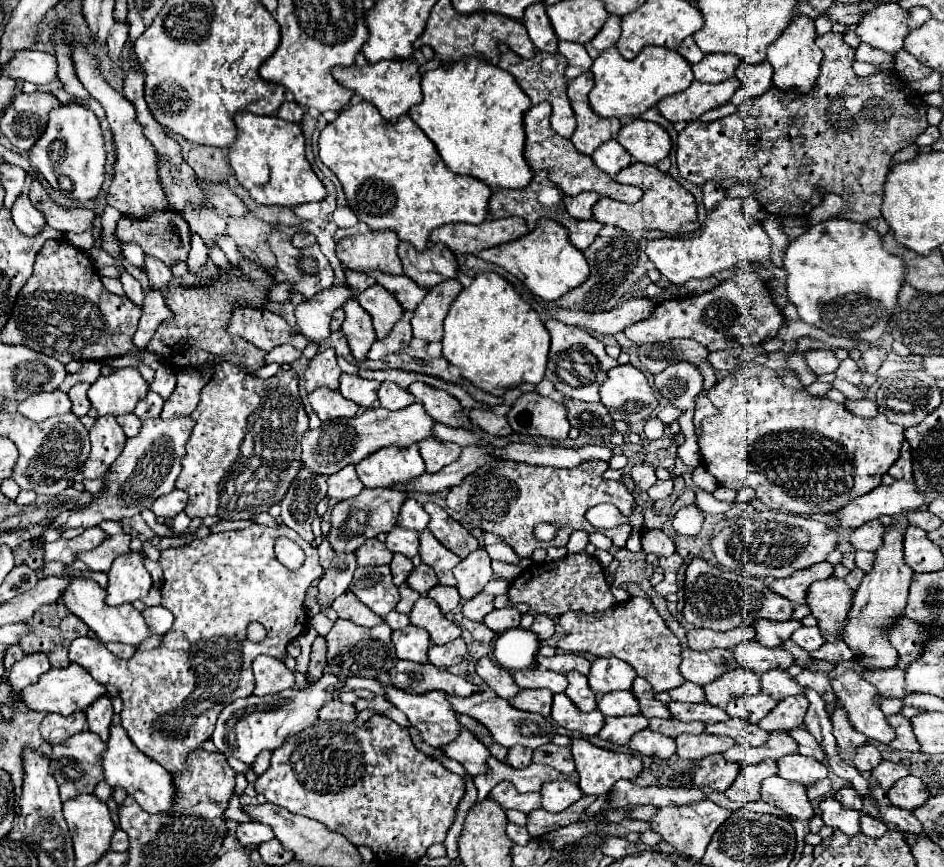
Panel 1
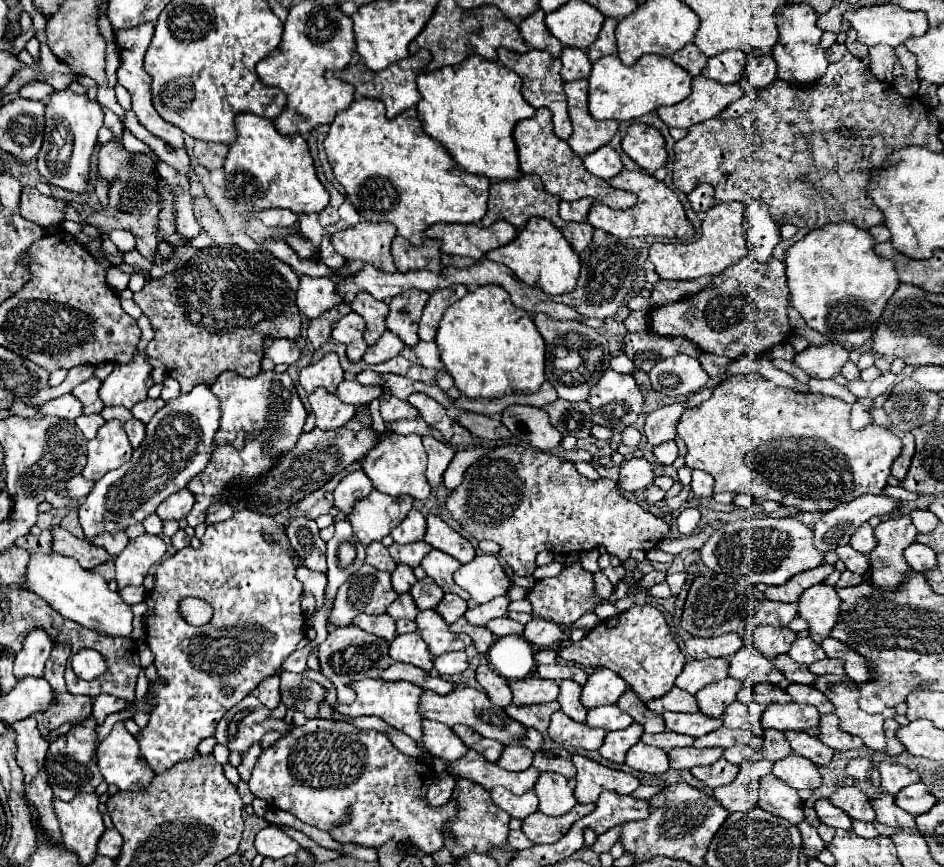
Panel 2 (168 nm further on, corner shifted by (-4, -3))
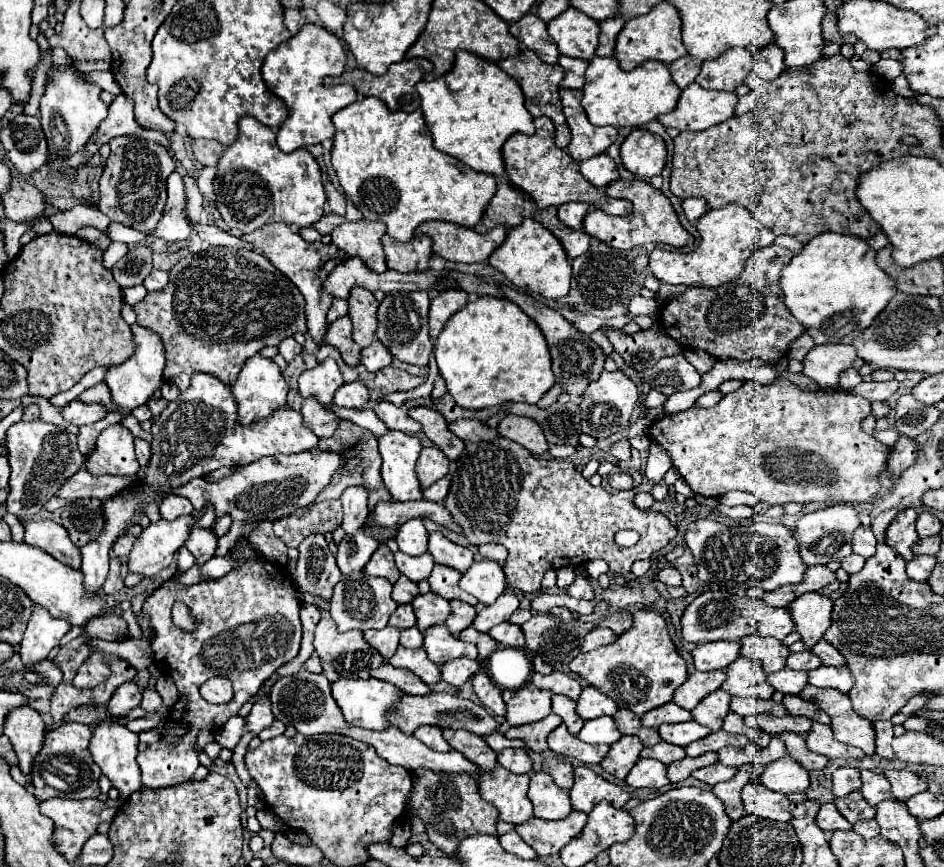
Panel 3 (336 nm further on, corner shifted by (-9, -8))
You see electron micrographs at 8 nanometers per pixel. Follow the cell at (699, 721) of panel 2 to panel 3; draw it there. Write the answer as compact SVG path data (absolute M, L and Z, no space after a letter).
M689 720L689 722L679 722L679 724L665 724L657 730L661 734L661 740L669 742L669 744L677 744L677 746L687 746L695 740L701 740L705 738L709 732L709 728L697 724L695 720Z

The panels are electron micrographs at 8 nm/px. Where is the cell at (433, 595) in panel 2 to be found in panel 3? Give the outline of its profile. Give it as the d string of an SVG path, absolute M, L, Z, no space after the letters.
M429 592L425 596L417 596L411 604L413 604L415 616L417 616L417 626L421 628L421 632L425 632L431 626L445 624L447 616L449 616L449 602L435 596L433 592Z

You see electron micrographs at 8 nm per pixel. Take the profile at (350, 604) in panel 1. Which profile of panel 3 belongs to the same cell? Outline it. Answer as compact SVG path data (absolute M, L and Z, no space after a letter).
M385 626L383 630L367 630L363 632L365 640L385 658L385 662L395 654L397 646L399 646L399 630Z

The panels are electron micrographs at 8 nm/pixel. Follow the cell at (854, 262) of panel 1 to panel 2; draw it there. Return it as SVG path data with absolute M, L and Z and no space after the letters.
M838 223L838 225L824 225L822 229L810 231L806 237L796 241L786 251L786 277L790 289L790 303L802 315L808 327L816 329L818 333L834 339L834 341L848 341L854 347L862 347L872 341L876 331L876 319L884 313L888 299L900 285L900 279L894 269L894 261L876 255L874 239L866 229L856 227L854 223Z

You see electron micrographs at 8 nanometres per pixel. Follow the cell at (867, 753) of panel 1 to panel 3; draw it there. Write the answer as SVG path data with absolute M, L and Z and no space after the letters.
M849 766L837 768L831 774L831 778L833 778L833 794L837 798L847 796L847 794L851 794L851 792L861 788L861 780L859 780L859 770L857 768L849 768Z

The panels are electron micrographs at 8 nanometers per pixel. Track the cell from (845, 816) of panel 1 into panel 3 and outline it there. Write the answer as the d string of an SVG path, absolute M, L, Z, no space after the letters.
M833 802L821 804L821 810L817 814L817 826L821 830L851 830L851 824L839 814Z

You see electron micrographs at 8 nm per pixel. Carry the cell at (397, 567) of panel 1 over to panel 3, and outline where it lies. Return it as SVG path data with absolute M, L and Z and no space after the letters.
M401 576L401 578L393 584L393 600L395 600L397 604L409 604L409 602L415 600L417 594L419 594L417 584L411 582L411 580L407 580L405 576Z

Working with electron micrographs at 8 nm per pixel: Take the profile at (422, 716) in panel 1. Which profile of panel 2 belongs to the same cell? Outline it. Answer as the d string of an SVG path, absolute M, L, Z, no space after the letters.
M362 679L358 683L352 683L352 689L356 691L356 701L350 705L340 705L336 703L334 709L342 715L376 715L386 719L390 725L398 727L400 731L404 731L406 735L410 735L414 741L422 741L422 721L424 717L420 715L420 697L424 693L424 689L420 689L418 685L406 683L406 681L384 681L384 679Z

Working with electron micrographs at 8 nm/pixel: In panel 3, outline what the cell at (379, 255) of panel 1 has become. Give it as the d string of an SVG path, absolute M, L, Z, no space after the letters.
M357 220L357 222L343 222L333 232L333 242L347 252L349 256L359 256L371 270L385 272L385 256L381 246L381 236L385 234L383 222L371 220Z

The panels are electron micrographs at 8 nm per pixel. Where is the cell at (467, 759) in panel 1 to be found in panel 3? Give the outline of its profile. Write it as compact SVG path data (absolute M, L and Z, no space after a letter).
M419 726L419 728L413 732L413 736L415 736L417 740L421 740L423 744L427 744L429 748L437 750L437 752L447 752L447 750L451 750L451 746L443 742L441 728L433 728L433 726Z

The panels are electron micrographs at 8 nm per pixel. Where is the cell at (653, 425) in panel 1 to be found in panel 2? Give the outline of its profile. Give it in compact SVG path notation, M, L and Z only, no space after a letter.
M686 403L666 405L646 417L644 435L650 445L662 445L676 437L676 425L678 425L680 415L684 413L684 407L686 407Z

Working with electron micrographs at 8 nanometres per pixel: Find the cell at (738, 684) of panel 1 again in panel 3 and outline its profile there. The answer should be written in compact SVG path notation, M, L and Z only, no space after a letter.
M715 690L709 696L705 696L691 712L693 720L707 726L711 732L717 732L723 724L723 718L729 712L729 700L731 696L723 690Z

